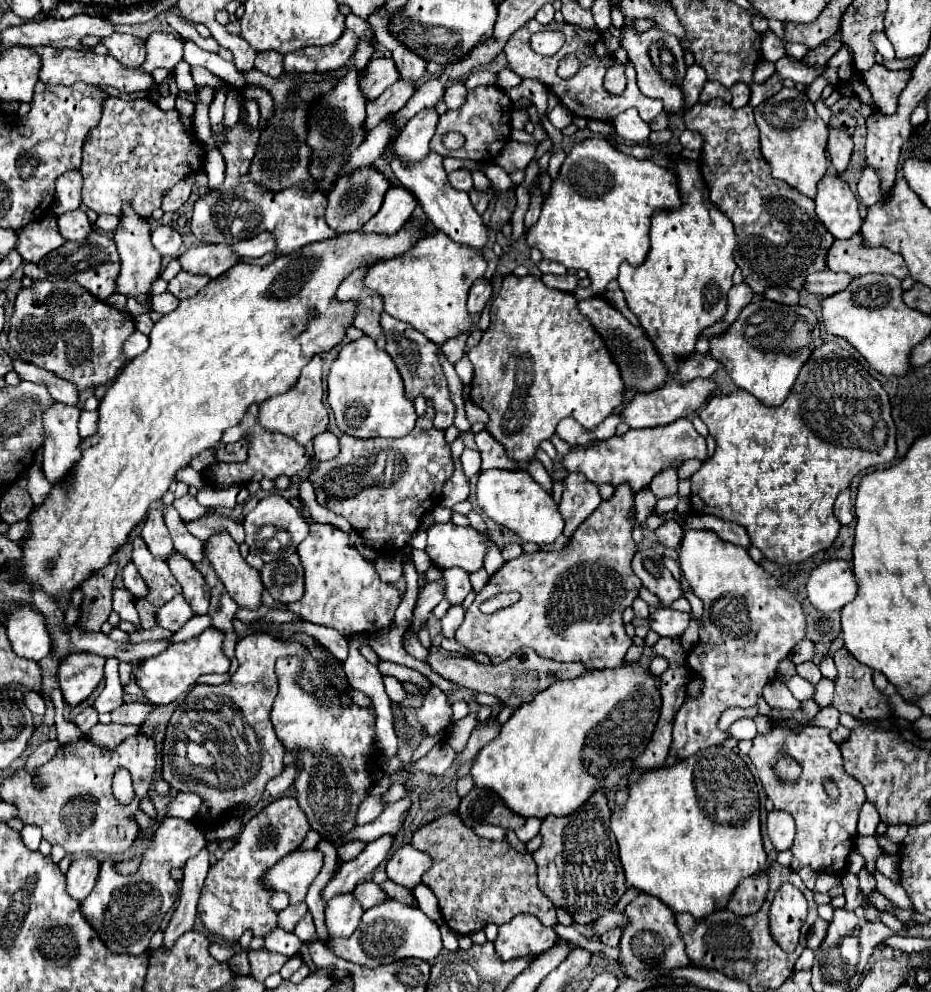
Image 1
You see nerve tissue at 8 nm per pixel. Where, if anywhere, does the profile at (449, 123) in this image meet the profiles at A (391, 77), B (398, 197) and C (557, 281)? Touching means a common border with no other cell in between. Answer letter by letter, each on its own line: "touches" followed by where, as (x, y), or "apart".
A: apart
B: apart
C: apart

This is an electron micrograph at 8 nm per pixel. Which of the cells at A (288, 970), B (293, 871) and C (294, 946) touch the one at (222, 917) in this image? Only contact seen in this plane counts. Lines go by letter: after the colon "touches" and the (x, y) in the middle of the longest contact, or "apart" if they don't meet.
A: apart
B: touches (271, 869)
C: touches (269, 931)

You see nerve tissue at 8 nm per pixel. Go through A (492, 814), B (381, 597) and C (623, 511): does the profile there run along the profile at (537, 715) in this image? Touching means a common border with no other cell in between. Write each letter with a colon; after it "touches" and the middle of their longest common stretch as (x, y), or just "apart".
A: touches (501, 800)
B: apart
C: touches (609, 667)

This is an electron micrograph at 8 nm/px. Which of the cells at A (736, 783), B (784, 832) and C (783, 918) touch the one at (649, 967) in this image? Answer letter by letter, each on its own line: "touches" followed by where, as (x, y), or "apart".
A: touches (660, 899)
B: apart
C: apart

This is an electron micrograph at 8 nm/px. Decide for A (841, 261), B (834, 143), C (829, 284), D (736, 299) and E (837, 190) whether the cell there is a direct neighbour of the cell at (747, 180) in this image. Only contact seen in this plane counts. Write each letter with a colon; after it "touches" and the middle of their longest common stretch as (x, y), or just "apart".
A: touches (827, 253)
B: apart
C: touches (809, 273)
D: touches (749, 286)
E: touches (822, 222)

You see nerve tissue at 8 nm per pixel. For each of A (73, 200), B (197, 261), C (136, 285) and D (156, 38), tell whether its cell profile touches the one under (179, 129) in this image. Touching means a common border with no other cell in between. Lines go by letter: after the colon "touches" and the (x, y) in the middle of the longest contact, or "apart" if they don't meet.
A: touches (82, 184)
B: apart
C: touches (133, 210)
D: apart

